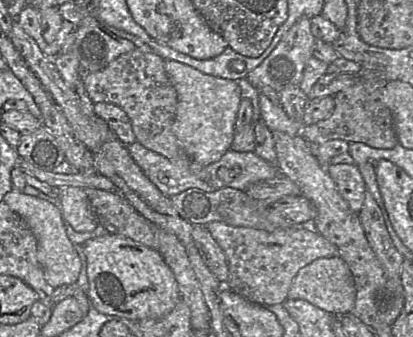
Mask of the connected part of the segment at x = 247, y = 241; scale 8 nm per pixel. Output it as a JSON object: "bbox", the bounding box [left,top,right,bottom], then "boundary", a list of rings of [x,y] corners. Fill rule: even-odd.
{"bbox":[205,222,338,306],"boundary":[[[221,222],[205,225],[224,252],[228,279],[224,284],[247,300],[263,306],[283,304],[288,299],[291,283],[300,269],[319,258],[338,257],[336,245],[310,227],[265,231],[229,226]]]}

